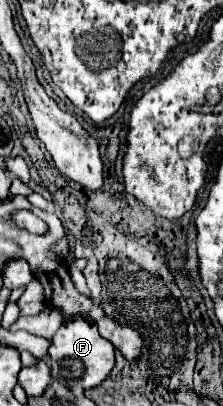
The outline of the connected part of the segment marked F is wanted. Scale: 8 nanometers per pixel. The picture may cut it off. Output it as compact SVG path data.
M71 316L63 320L61 328L51 338L51 346L47 354L51 358L51 378L77 390L99 386L115 366L113 344L99 334L97 324L93 320L81 316Z

